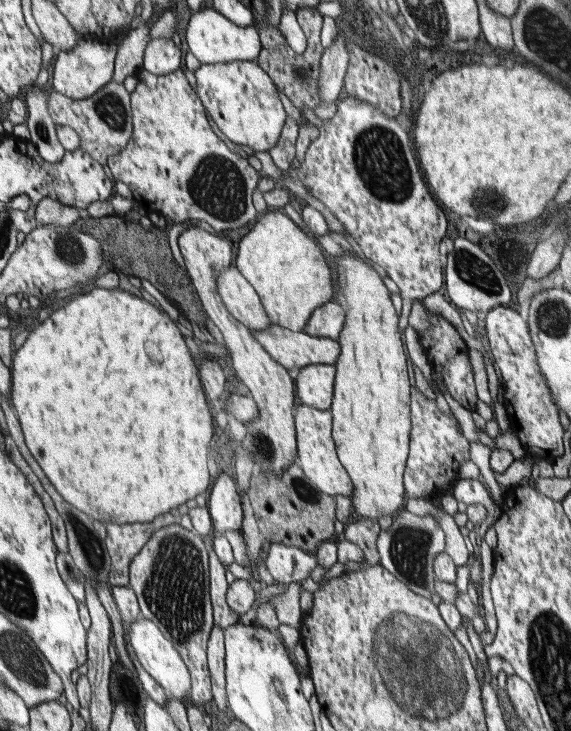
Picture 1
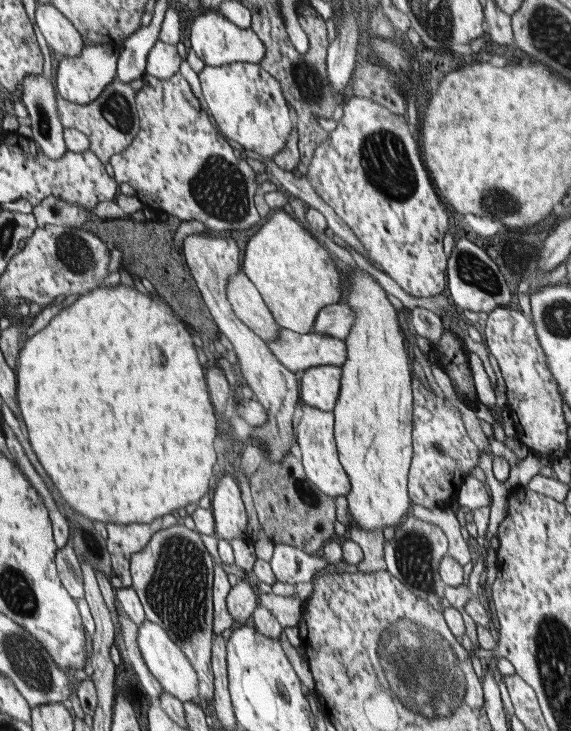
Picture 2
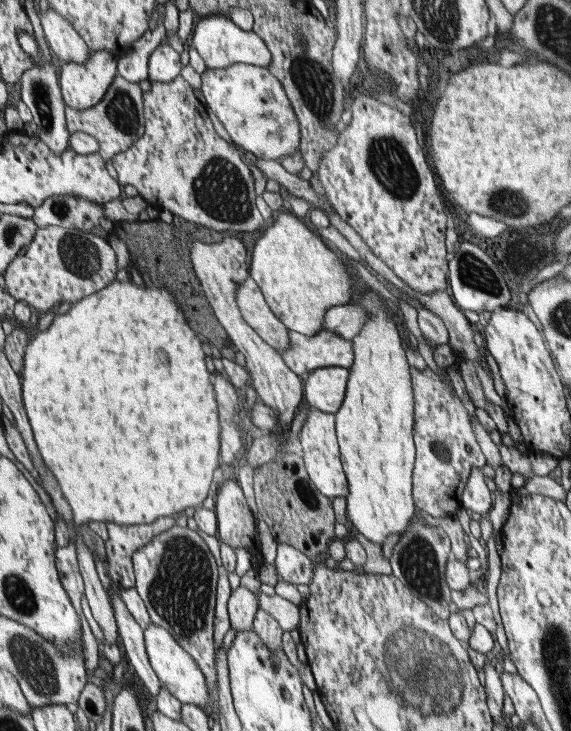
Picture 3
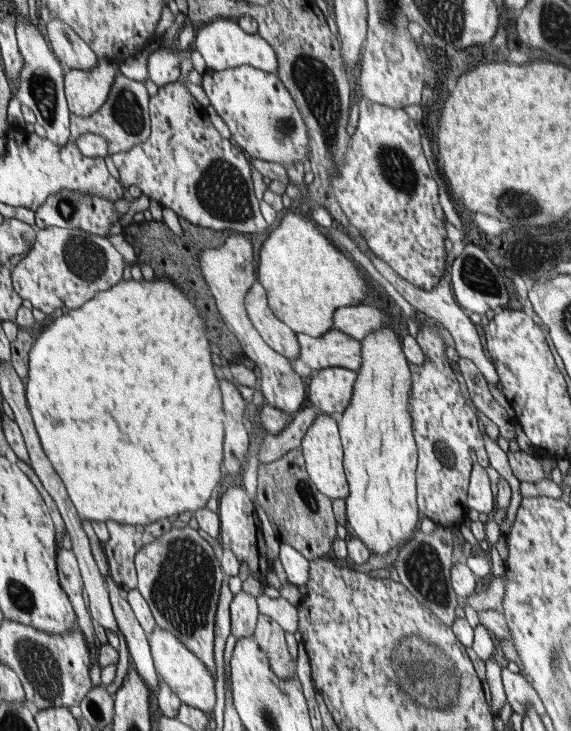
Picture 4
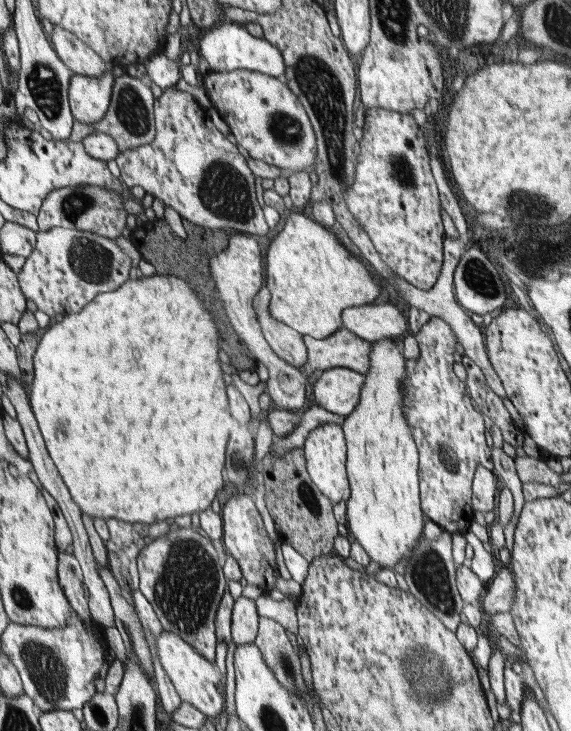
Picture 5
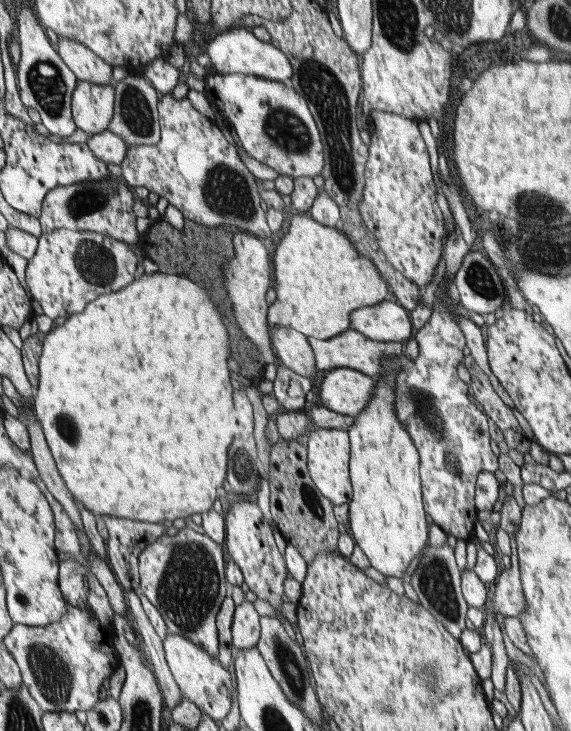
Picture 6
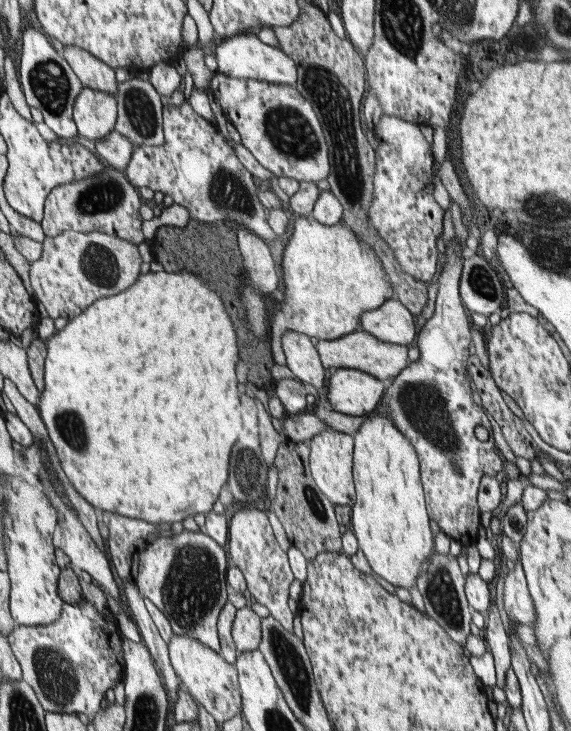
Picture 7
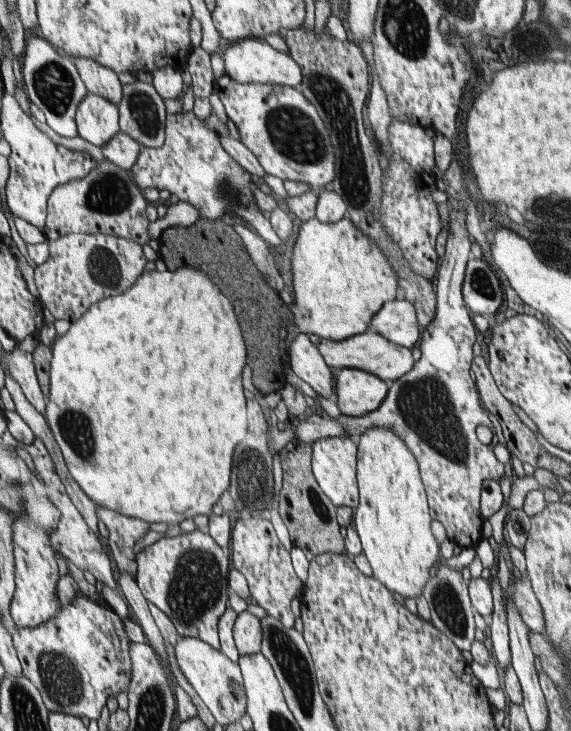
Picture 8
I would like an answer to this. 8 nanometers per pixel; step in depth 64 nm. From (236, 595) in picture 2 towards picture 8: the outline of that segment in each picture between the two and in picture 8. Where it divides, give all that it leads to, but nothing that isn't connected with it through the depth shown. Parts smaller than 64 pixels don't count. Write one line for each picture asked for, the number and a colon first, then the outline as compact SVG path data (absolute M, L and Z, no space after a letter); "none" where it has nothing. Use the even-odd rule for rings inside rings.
3: M243 586L231 590L231 594L227 598L227 616L229 616L231 628L251 630L253 628L251 622L253 622L257 608L259 608L259 602L253 592L249 592Z
4: M237 592L229 602L229 620L231 620L231 634L235 638L247 638L255 630L257 620L257 598L247 592Z
5: M239 596L231 606L231 640L235 646L253 644L257 634L257 606L255 600Z
6: M243 600L239 606L233 610L233 620L231 620L231 638L233 638L233 648L243 650L243 648L255 648L257 638L261 634L259 628L259 616L253 610L253 604Z
7: M249 606L235 610L231 638L233 638L237 654L257 650L261 642L261 618Z
8: M243 610L233 622L233 642L239 656L257 654L261 648L261 620Z

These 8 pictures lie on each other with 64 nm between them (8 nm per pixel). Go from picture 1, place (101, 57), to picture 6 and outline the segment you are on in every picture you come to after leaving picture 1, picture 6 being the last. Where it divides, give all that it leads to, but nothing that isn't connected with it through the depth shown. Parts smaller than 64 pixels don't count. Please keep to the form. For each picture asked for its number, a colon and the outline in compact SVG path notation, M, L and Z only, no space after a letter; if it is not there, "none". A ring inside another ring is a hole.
2: M83 44L81 54L61 58L55 70L57 96L69 100L71 104L89 104L91 100L95 100L99 94L103 94L103 90L115 76L117 54L117 48L113 48L111 44Z
3: M89 50L89 58L85 62L67 62L59 72L59 94L63 104L73 110L89 110L103 94L107 94L109 86L115 80L115 56L109 50Z
4: M95 56L97 62L91 70L69 68L63 74L63 94L69 114L89 118L107 102L111 86L115 84L115 62Z
5: M107 68L101 76L85 76L85 74L71 74L67 100L71 118L79 124L95 124L107 112L113 92L113 74Z
6: M77 80L71 92L71 118L75 128L83 134L93 136L105 132L111 112L115 110L113 84L95 84Z

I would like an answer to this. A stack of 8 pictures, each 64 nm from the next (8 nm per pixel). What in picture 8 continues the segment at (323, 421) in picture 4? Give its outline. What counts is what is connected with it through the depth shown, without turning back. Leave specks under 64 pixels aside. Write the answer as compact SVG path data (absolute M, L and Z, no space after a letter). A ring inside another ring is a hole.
M325 436L311 442L311 472L329 498L329 502L339 506L355 508L359 506L359 484L357 484L357 444L355 438L347 436Z

